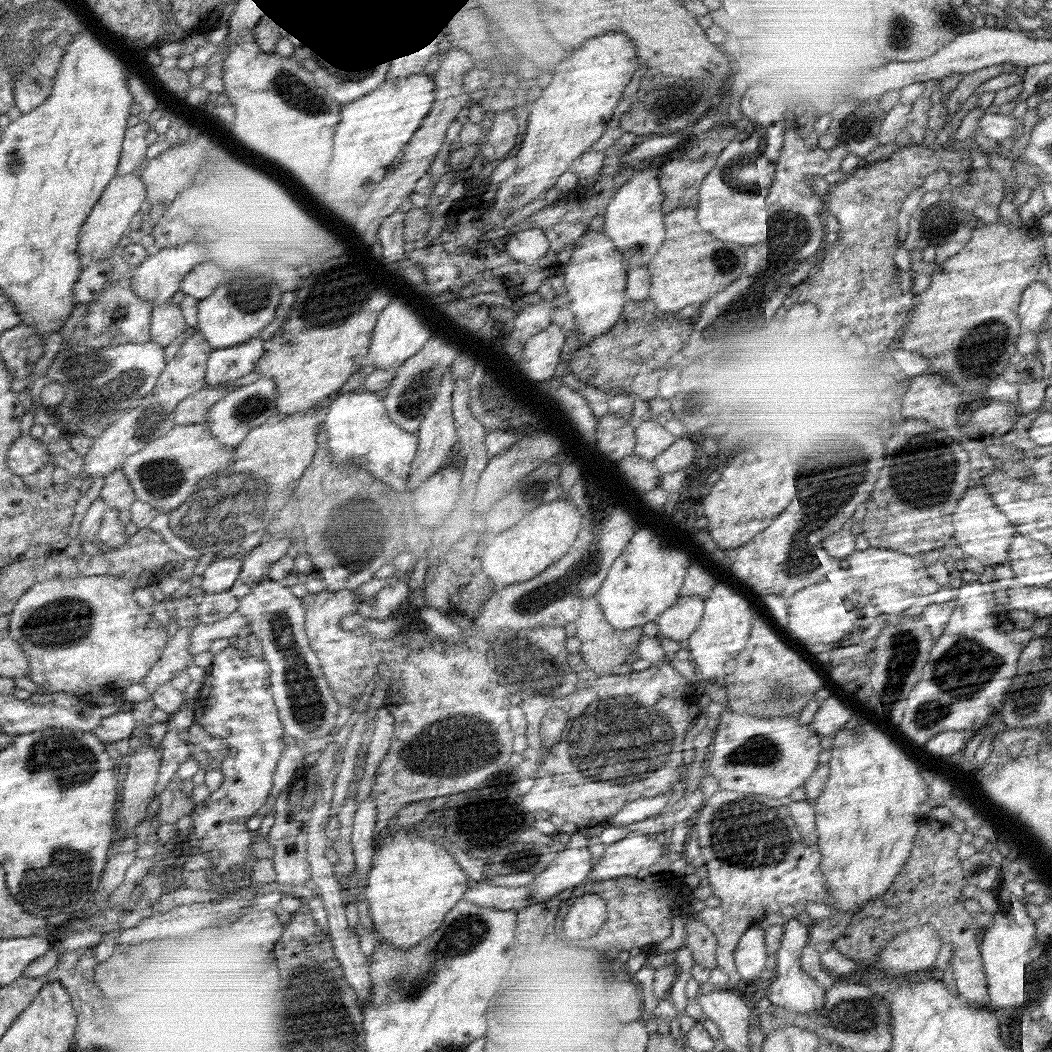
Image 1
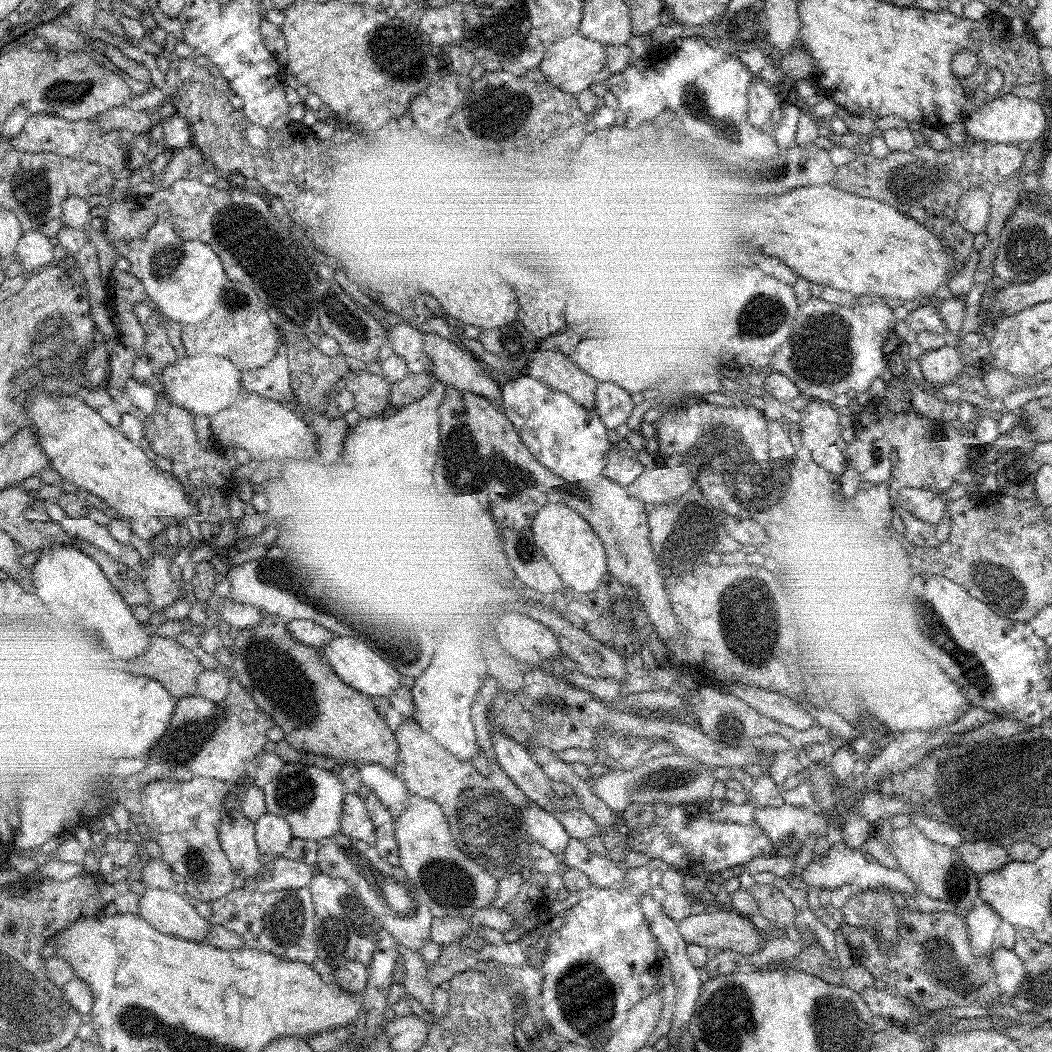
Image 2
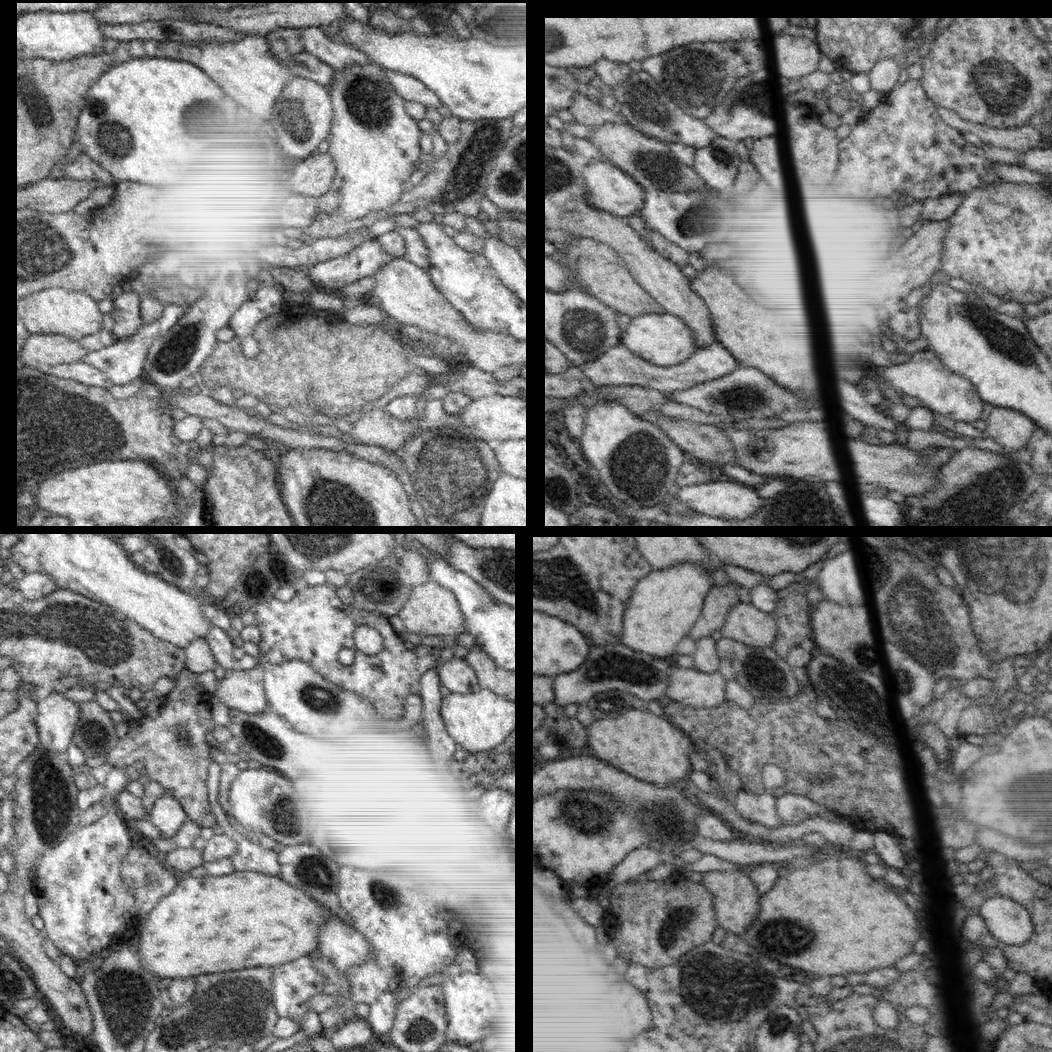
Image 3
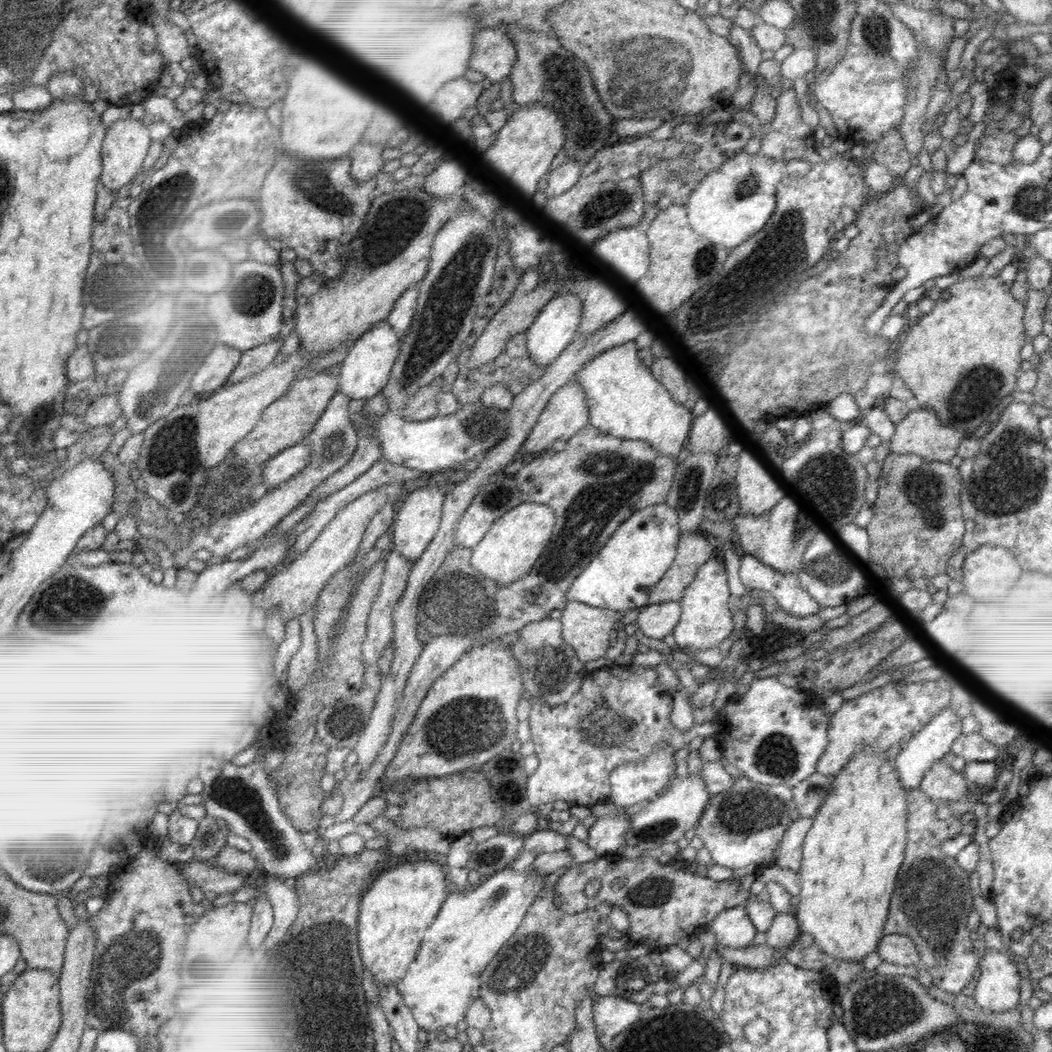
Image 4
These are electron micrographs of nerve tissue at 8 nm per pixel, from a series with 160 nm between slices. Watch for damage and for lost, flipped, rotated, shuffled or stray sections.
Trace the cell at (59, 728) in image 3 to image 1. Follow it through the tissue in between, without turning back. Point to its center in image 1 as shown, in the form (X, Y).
(630, 1045)

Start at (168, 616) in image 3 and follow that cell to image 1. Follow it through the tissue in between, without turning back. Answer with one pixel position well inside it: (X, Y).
(425, 1004)

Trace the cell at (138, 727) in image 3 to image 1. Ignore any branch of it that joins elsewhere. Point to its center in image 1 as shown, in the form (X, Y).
(639, 913)

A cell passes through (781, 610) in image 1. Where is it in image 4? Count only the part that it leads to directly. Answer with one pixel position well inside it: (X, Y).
(784, 587)

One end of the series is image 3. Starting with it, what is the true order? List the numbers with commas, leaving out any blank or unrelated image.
3, 4, 2, 1

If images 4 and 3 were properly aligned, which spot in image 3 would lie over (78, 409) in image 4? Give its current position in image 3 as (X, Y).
(561, 72)

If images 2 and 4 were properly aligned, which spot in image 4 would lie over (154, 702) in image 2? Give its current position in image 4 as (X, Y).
(340, 123)

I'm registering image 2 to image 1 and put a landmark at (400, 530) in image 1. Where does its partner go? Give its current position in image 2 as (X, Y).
(536, 668)

